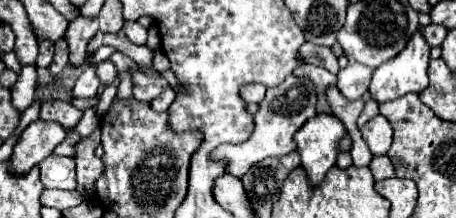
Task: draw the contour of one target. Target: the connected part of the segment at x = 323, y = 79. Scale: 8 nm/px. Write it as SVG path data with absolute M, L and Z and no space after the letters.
M304 64L302 68L294 70L296 76L308 76L314 84L316 84L316 92L318 92L318 112L330 112L326 98L324 98L324 90L330 84L336 84L336 76L330 74L326 68L322 66L314 66L314 64Z

